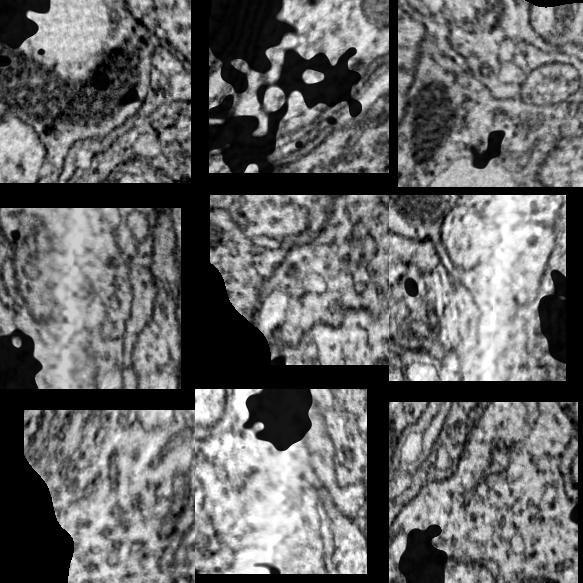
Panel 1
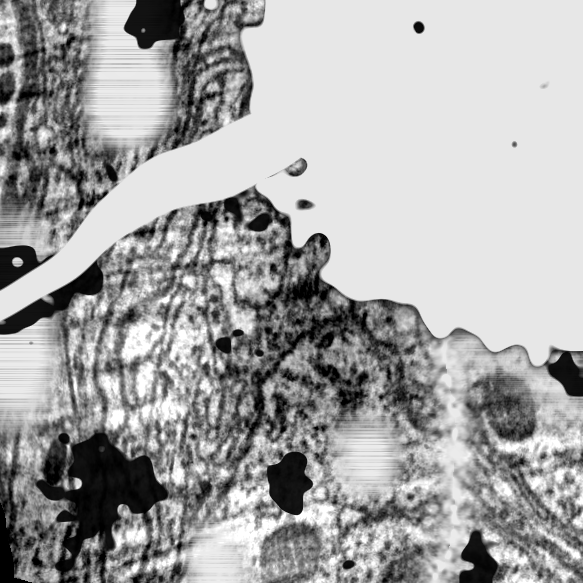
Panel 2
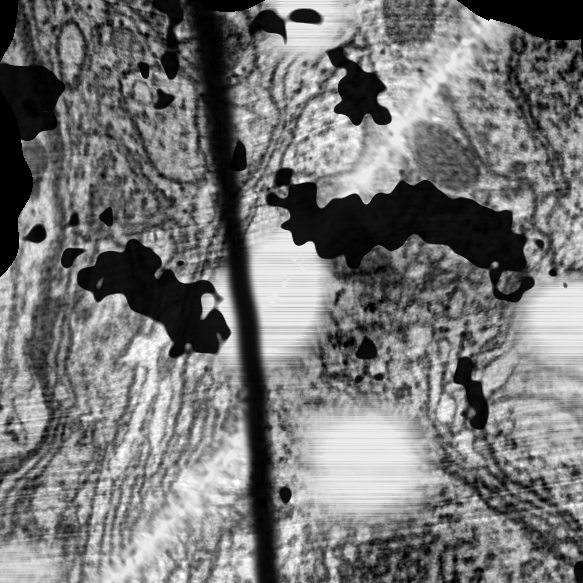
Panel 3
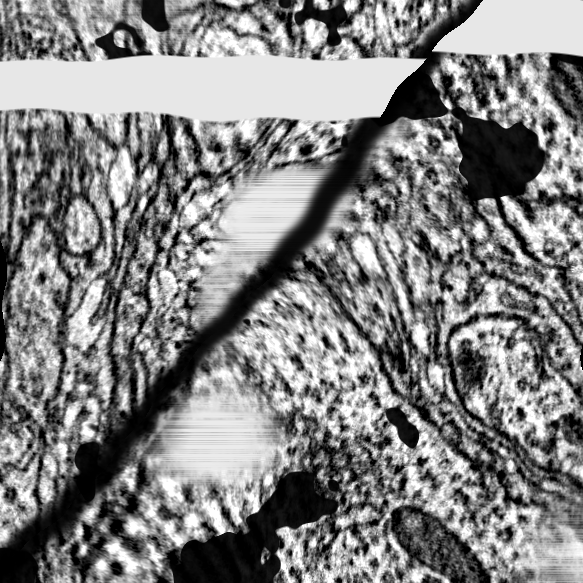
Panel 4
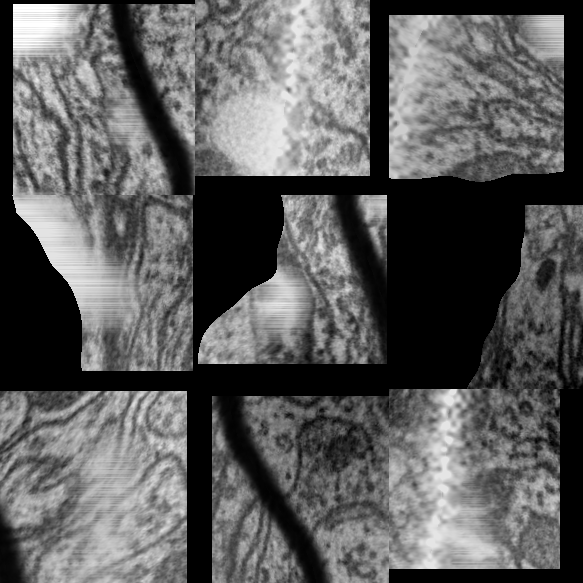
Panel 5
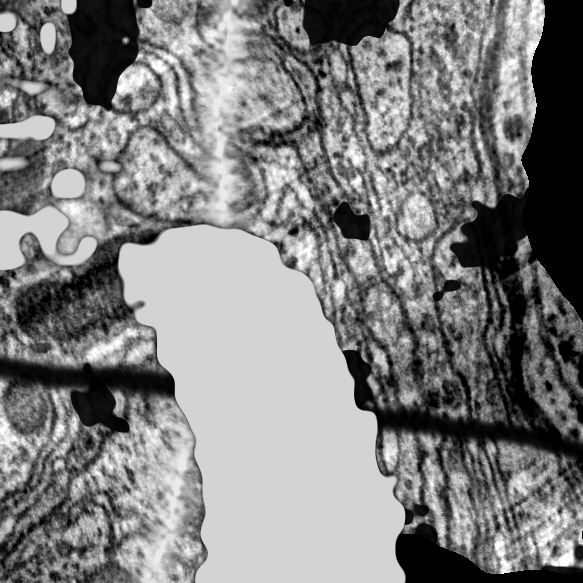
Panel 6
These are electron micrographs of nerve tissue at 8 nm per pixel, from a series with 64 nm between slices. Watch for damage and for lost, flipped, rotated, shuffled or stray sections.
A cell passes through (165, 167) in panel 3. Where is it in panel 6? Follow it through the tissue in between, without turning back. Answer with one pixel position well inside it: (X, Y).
(385, 87)

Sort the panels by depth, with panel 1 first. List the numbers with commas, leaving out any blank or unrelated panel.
1, 2, 5, 6, 4, 3

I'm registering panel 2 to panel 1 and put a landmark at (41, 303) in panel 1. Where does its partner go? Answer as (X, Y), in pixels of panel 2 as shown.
(241, 437)

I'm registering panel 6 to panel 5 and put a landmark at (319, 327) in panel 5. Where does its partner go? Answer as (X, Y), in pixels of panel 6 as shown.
(485, 173)

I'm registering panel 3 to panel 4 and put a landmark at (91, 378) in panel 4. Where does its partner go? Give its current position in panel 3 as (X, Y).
(156, 401)

